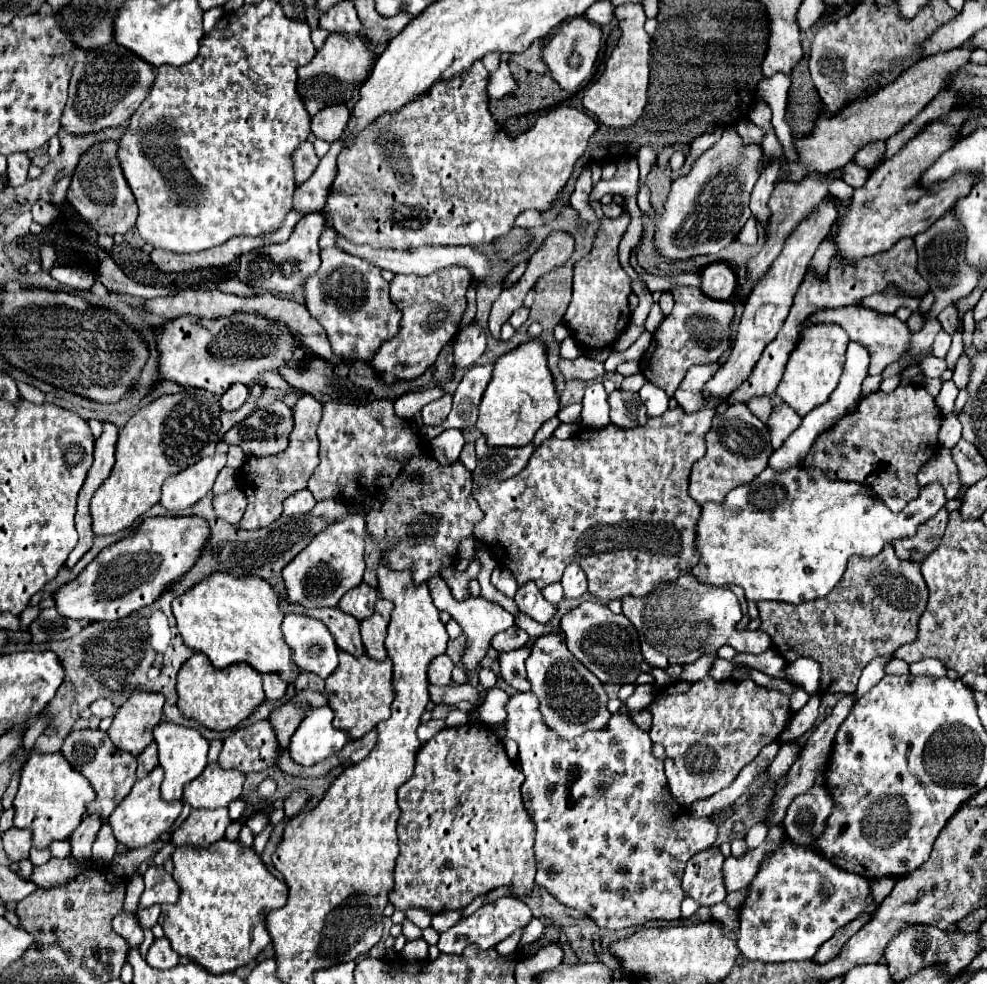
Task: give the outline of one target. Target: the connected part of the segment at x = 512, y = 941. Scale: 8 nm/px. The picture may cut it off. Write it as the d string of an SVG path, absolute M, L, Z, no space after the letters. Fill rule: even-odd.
M517 930L517 932L515 932L511 938L503 940L499 946L495 946L497 954L513 954L513 952L517 950L517 942L519 942L519 936L521 936L521 932L523 932L523 930Z

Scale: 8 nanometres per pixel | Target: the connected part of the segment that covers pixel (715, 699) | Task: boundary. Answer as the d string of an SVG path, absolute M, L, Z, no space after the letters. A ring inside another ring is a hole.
M703 678L683 694L659 694L647 710L653 716L653 726L649 736L655 744L665 748L665 776L669 780L671 794L681 806L689 806L699 798L709 798L719 790L727 788L737 774L757 758L763 746L771 744L785 728L791 718L789 696L775 688L757 686L753 680L715 680Z

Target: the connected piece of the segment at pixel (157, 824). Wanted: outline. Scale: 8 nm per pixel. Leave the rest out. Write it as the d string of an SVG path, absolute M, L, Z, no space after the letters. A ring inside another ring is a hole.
M157 766L149 776L145 776L143 780L137 780L135 786L131 788L131 792L127 794L127 798L111 812L111 816L107 818L107 824L113 830L113 836L117 838L117 842L125 844L127 848L141 848L147 844L153 844L165 830L169 830L169 826L177 820L177 816L181 814L181 802L165 802L159 796L159 786L163 780L163 770Z

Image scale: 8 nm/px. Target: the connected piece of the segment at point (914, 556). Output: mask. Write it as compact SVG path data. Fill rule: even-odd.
M945 508L939 510L939 514L931 518L931 522L919 526L919 530L915 532L915 538L901 538L899 542L893 542L895 554L903 560L921 562L939 546L947 520L949 520L949 512Z

